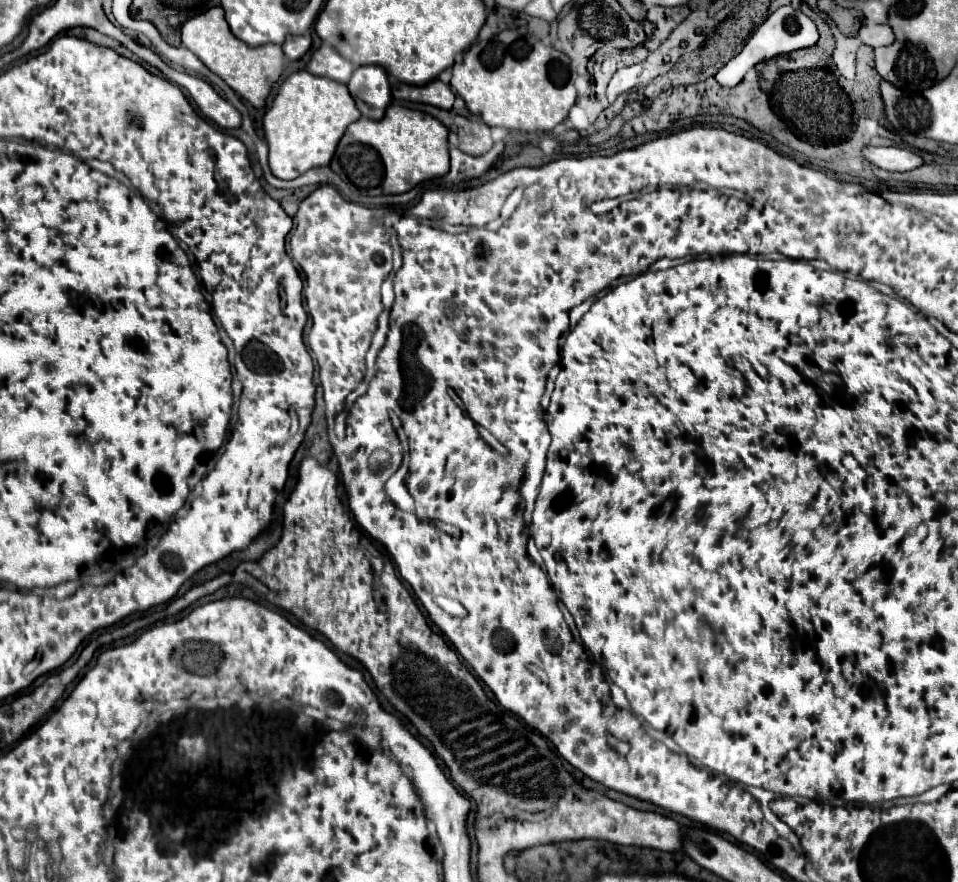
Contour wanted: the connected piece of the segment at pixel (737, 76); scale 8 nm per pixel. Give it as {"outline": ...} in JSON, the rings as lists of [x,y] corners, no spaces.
{"outline":[[[782,6],[754,32],[754,36],[746,42],[742,52],[738,56],[734,56],[732,60],[728,60],[728,64],[718,70],[718,74],[714,78],[722,86],[736,86],[744,78],[744,74],[750,68],[754,68],[756,64],[760,64],[764,60],[770,60],[774,56],[780,56],[780,54],[788,54],[788,52],[800,50],[800,48],[810,48],[816,42],[818,42],[818,28],[816,28],[816,24],[806,14],[802,14],[800,10],[794,10],[792,6]]]}

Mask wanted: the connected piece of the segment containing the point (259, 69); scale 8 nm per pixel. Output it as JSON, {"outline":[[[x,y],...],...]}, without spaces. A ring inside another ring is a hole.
{"outline":[[[210,8],[204,14],[198,14],[184,22],[182,26],[182,44],[194,52],[214,74],[218,74],[232,90],[246,98],[252,106],[262,108],[272,86],[278,82],[284,66],[284,52],[280,46],[246,46],[240,38],[232,34],[228,22],[224,20],[222,8]]]}

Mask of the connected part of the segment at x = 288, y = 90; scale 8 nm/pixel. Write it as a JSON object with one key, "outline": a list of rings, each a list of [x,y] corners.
{"outline":[[[308,70],[290,74],[280,84],[272,106],[262,118],[264,136],[270,148],[268,160],[272,174],[282,180],[292,180],[310,168],[328,166],[344,130],[358,118],[360,110],[356,108],[346,84],[318,78]]]}

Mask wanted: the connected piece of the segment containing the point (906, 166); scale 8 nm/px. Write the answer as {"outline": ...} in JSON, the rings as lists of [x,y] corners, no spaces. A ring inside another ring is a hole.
{"outline":[[[888,146],[888,148],[864,148],[864,156],[870,160],[870,164],[892,170],[892,172],[908,172],[924,164],[924,160],[908,150],[908,148],[898,148],[898,146]]]}

